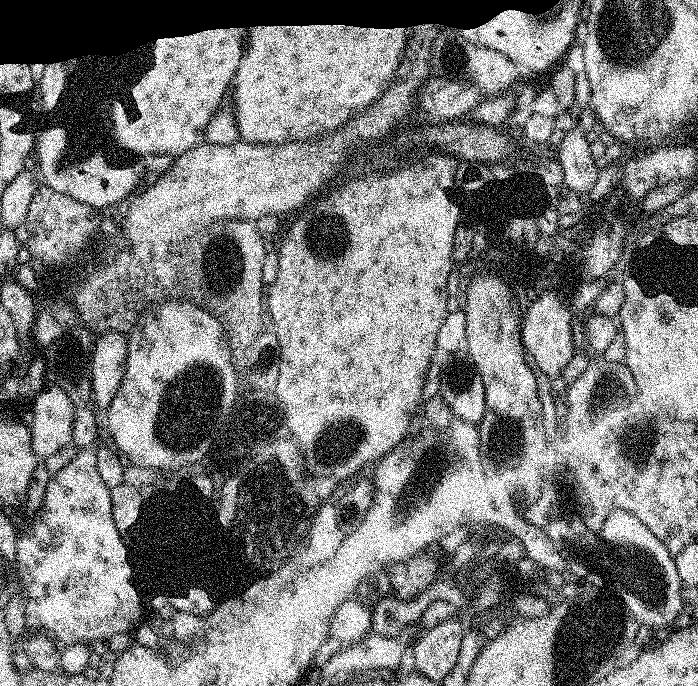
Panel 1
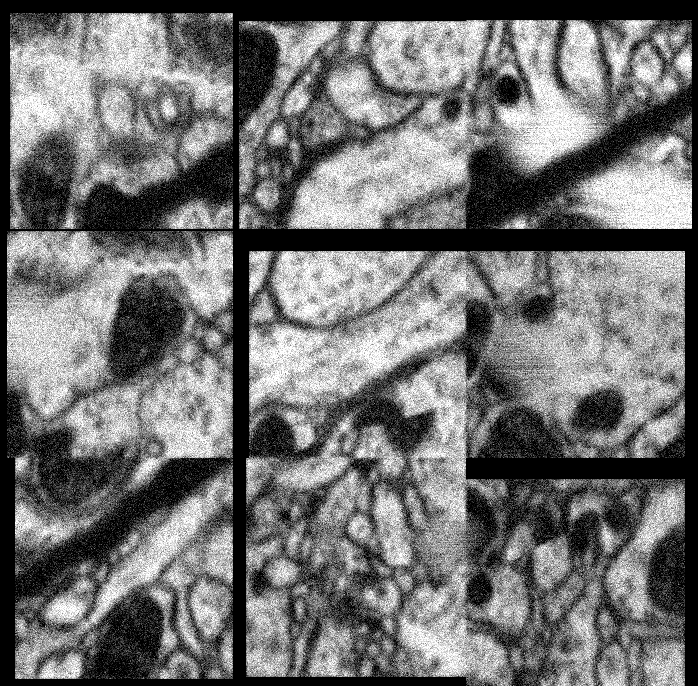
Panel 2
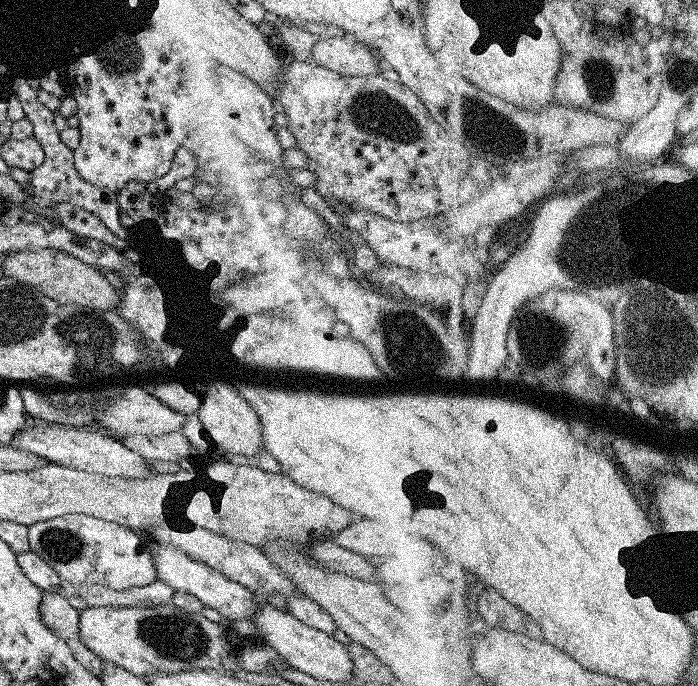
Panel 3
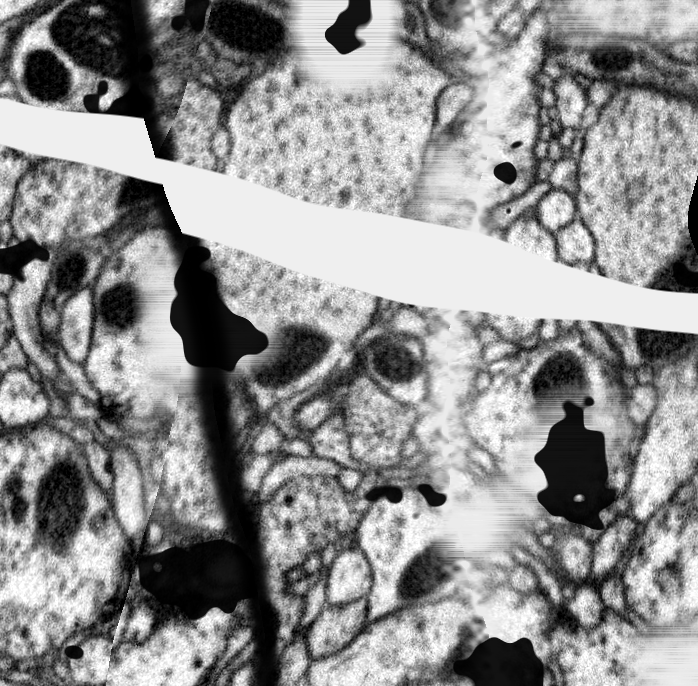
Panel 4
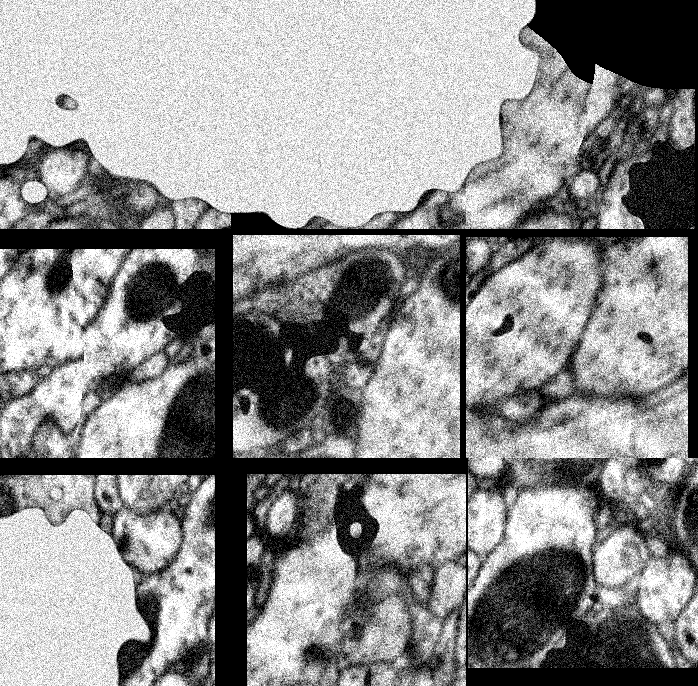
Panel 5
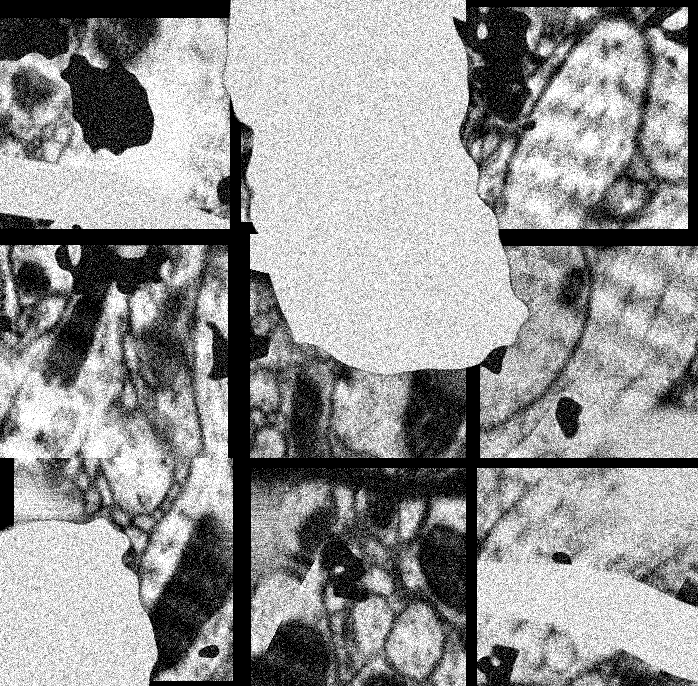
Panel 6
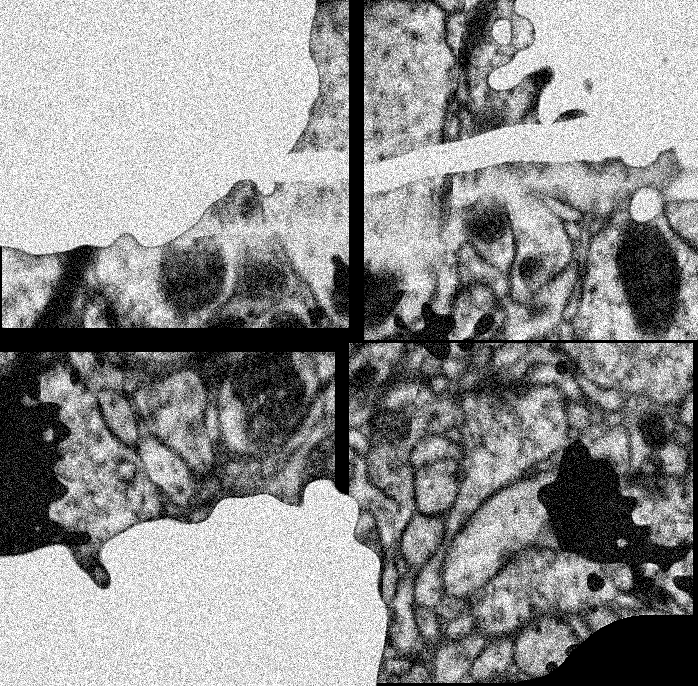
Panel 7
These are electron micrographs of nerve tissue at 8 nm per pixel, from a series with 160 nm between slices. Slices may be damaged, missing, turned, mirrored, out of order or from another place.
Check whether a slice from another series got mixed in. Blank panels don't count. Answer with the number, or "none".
3

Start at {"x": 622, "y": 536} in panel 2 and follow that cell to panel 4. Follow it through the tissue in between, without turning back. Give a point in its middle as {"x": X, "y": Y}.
{"x": 76, "y": 332}

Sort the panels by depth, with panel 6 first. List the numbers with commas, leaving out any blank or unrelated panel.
6, 5, 2, 1, 7, 4

